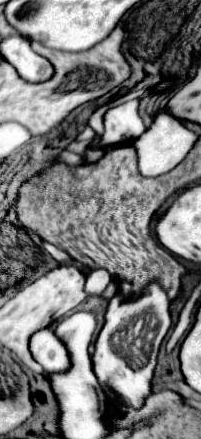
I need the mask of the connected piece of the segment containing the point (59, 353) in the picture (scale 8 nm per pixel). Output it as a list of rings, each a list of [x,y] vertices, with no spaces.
[[[52,327],[40,329],[38,335],[28,339],[32,359],[40,363],[48,373],[62,373],[70,369],[70,357],[64,343],[54,335]]]

